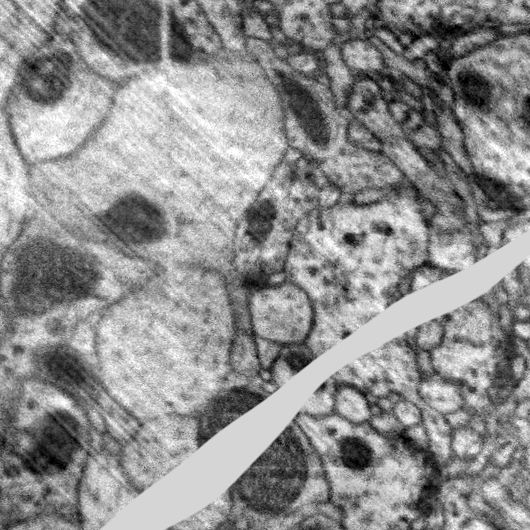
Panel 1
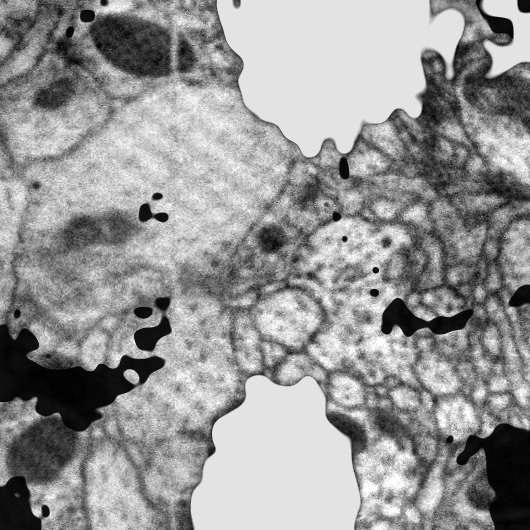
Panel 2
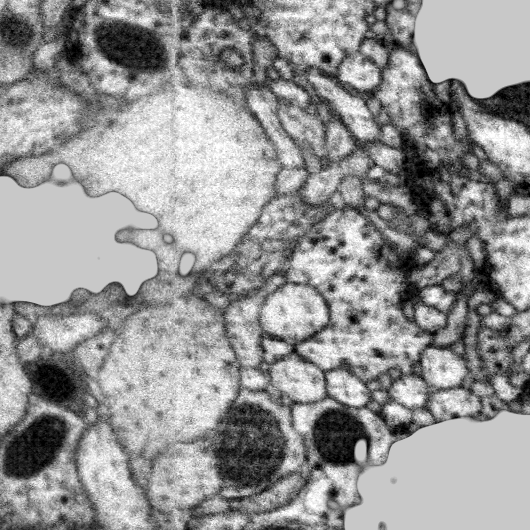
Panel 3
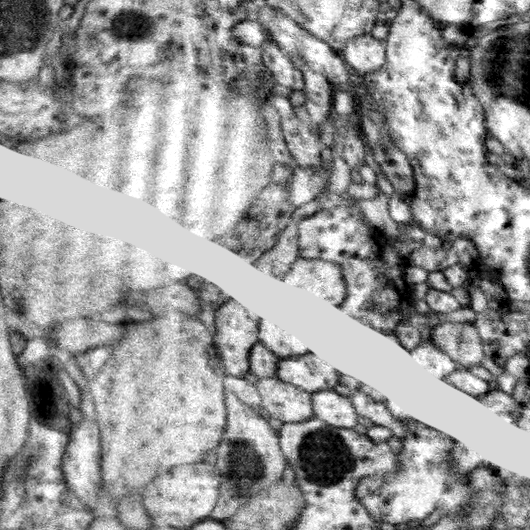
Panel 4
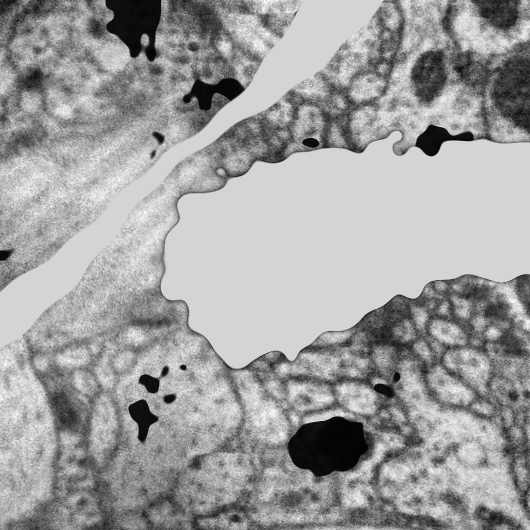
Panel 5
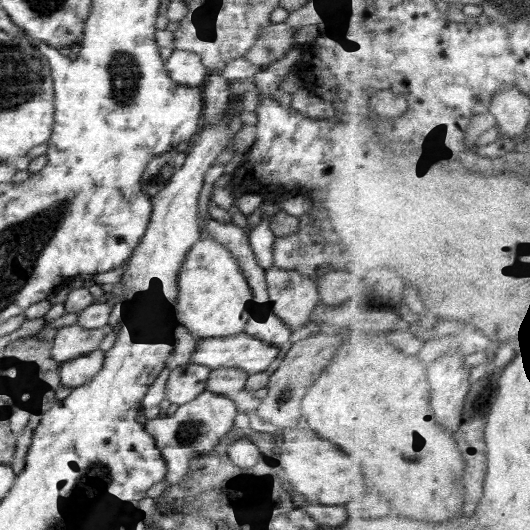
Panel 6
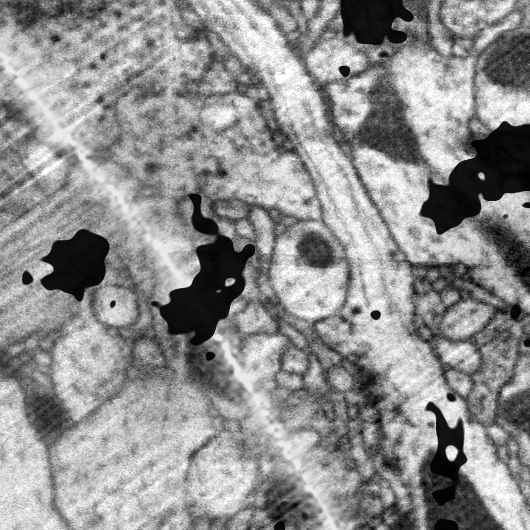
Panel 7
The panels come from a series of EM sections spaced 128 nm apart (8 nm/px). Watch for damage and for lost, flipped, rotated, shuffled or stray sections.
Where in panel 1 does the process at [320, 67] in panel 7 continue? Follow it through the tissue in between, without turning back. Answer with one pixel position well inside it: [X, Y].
[360, 54]

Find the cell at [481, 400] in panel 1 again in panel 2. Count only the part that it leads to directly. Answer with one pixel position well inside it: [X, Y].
[453, 339]

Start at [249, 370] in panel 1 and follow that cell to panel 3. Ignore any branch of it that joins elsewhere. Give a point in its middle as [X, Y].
[243, 319]

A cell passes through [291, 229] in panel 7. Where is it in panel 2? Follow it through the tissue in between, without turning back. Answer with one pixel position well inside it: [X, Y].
[292, 316]

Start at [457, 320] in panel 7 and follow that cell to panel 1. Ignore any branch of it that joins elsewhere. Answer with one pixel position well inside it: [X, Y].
[443, 396]

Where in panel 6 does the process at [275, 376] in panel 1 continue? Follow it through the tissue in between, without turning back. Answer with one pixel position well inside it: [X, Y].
[228, 383]

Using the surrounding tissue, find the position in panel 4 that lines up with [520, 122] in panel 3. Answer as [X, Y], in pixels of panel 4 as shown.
[528, 107]

